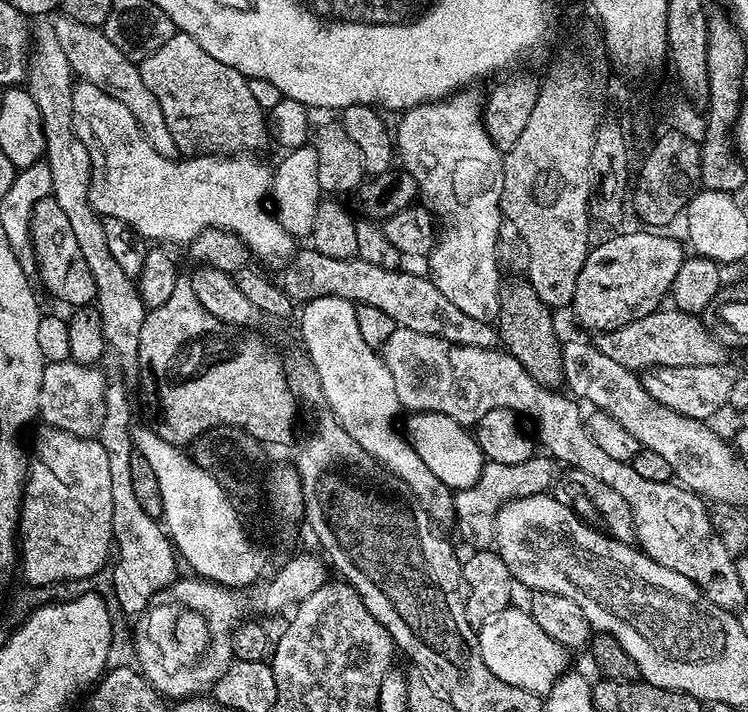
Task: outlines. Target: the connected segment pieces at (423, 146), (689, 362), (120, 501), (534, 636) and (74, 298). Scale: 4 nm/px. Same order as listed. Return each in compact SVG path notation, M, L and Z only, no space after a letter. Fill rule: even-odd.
M469 86L459 92L453 92L451 96L443 100L431 100L428 104L419 104L418 106L407 109L407 111L399 117L399 120L401 119L400 125L395 125L394 147L398 153L399 163L414 178L423 203L438 221L440 227L436 244L426 257L426 263L428 263L428 270L426 270L427 275L432 280L434 286L438 286L438 289L442 290L442 294L445 295L454 306L457 306L458 310L465 311L470 318L475 318L478 321L493 323L497 321L500 316L500 286L502 283L502 275L500 276L500 264L496 261L496 239L500 236L500 224L502 225L500 199L502 198L502 186L504 185L504 158L501 149L494 146L494 142L488 137L488 131L484 129L484 105L486 100L483 95L480 97L479 94L475 92L476 90L475 87Z
M659 308L655 312L630 322L618 330L601 332L594 340L602 354L635 372L661 366L718 366L725 363L726 348L711 335L703 319L691 312L669 308Z
M109 383L106 390L106 414L98 439L102 450L110 458L110 486L114 490L114 522L112 523L112 542L115 548L116 569L112 572L112 592L116 595L115 607L128 616L139 617L152 603L152 597L173 580L177 579L176 564L178 553L155 516L146 514L138 503L138 497L130 486L130 458L134 451L132 443L132 400L120 384Z
M509 606L502 614L494 614L486 623L479 625L476 641L480 647L482 662L486 662L486 670L494 674L502 682L510 686L518 686L518 690L547 694L554 682L569 671L569 649L562 647L538 622L534 622L531 611L524 612L517 606Z
M52 195L42 198L36 204L30 222L30 234L36 255L38 278L44 282L53 298L64 304L72 304L73 309L89 307L96 299L94 274L90 274L90 266L86 266L86 257L82 255L62 206L58 206Z

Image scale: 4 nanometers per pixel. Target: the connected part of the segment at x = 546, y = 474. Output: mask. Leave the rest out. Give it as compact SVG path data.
M534 454L517 465L487 461L479 478L471 486L459 489L453 495L453 521L459 534L476 550L491 547L494 542L495 519L498 510L506 501L520 497L543 495L559 475L560 466L547 454Z

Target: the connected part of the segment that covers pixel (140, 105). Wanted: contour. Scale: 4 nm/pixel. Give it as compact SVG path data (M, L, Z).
M63 14L57 15L56 18L56 21L51 21L50 27L54 30L58 43L62 45L66 62L70 62L73 73L80 80L98 86L98 90L106 90L110 98L118 98L118 102L122 102L122 106L126 106L126 110L134 114L150 146L154 146L158 154L175 157L178 142L174 134L170 134L170 126L166 126L166 114L162 114L162 106L158 106L158 98L154 98L153 92L146 87L146 82L142 82L137 61L126 58L126 54L122 54L122 50L118 50L118 46L114 46L110 38L106 38L103 28L84 26L82 22L76 22L74 18Z

